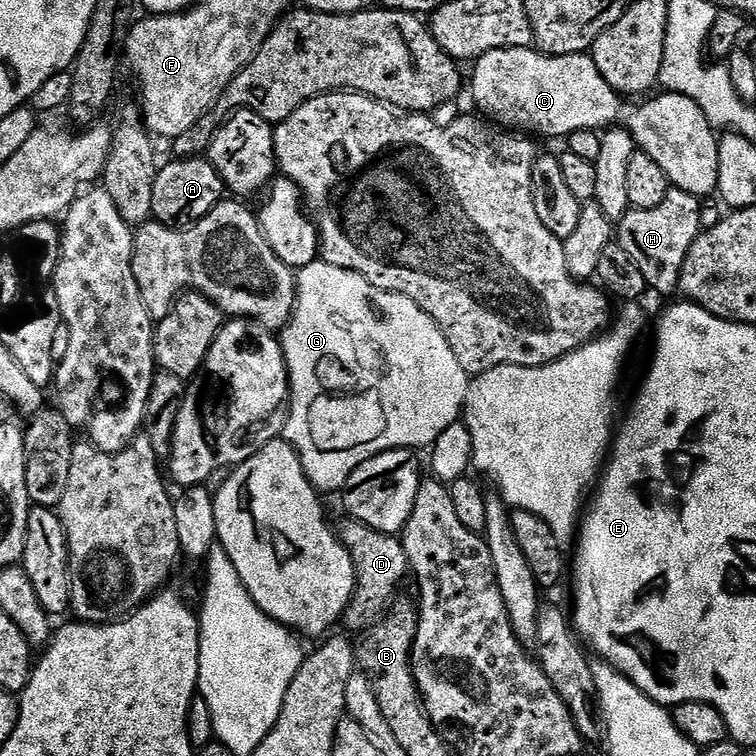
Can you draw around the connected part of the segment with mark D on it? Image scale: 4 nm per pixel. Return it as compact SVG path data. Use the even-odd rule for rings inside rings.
M344 518L344 521L338 524L338 535L356 567L356 593L350 598L348 608L344 611L342 624L349 628L349 633L363 634L385 619L398 595L396 587L404 579L409 579L410 569L404 541L399 535L379 532L366 526L361 520L351 518Z

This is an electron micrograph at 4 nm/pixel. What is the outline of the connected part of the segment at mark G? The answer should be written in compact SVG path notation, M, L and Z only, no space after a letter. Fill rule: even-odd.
M318 258L312 264L299 269L296 277L296 290L298 293L296 308L282 329L284 361L288 364L290 385L290 403L287 405L287 408L289 407L288 421L284 424L284 432L282 428L282 436L295 450L296 457L300 459L304 467L304 473L308 476L309 482L316 487L317 492L321 494L339 493L346 486L350 474L354 470L358 470L358 466L362 466L362 462L374 458L379 452L389 452L395 448L427 449L436 441L438 434L442 434L442 430L446 430L446 426L455 424L461 419L470 377L462 370L450 342L444 337L444 331L414 301L397 292L378 290L378 286L371 284L362 274L342 270L342 266L328 264L323 258Z

